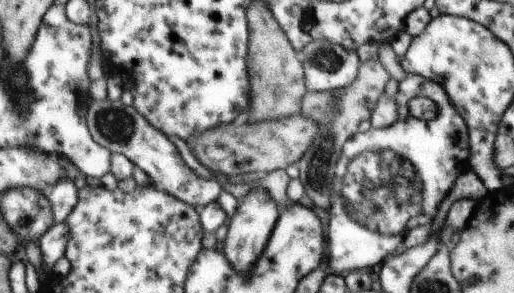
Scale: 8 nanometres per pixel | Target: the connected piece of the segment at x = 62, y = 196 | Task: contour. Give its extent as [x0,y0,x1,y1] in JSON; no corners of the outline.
[44,177,79,226]

